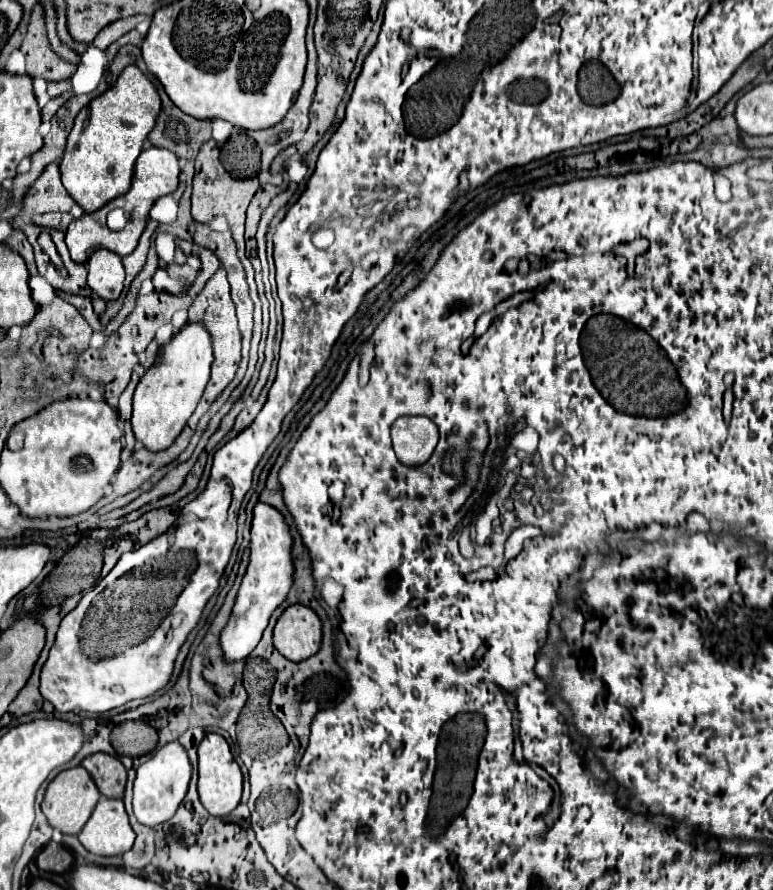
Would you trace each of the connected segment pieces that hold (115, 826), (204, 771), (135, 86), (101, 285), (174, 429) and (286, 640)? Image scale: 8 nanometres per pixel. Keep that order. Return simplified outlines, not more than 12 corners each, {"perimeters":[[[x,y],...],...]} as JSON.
{"perimeters":[[[101,796],[79,842],[125,854],[135,840],[123,800]],[[227,740],[199,744],[199,798],[213,816],[241,800],[243,774]],[[131,64],[77,114],[61,160],[85,212],[131,188],[161,98]],[[99,248],[87,262],[87,284],[105,302],[123,290],[121,256]],[[201,324],[159,350],[133,396],[143,448],[175,442],[209,382]],[[293,604],[277,620],[273,640],[285,658],[319,652],[319,616]]]}

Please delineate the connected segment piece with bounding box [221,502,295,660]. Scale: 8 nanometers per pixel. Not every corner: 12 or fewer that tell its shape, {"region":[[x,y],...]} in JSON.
{"region":[[253,508],[249,568],[221,632],[247,658],[295,576],[293,536],[277,508]]}

